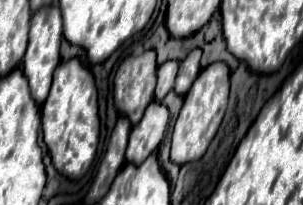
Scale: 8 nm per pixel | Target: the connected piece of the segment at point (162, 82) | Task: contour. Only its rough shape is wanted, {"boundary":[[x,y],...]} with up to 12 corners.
{"boundary":[[169,59],[157,69],[155,99],[163,101],[173,89],[177,67]]}

